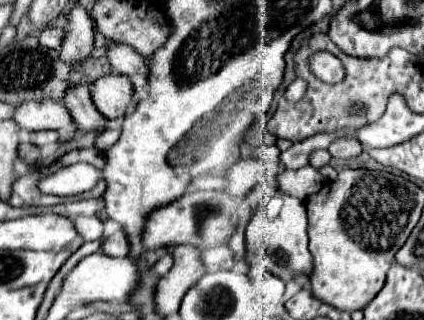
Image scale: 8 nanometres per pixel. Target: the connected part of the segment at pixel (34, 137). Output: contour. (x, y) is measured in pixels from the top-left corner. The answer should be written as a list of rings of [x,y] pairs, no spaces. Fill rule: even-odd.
[[[34,131],[30,133],[30,143],[42,147],[48,143],[56,143],[58,141],[58,131]]]

